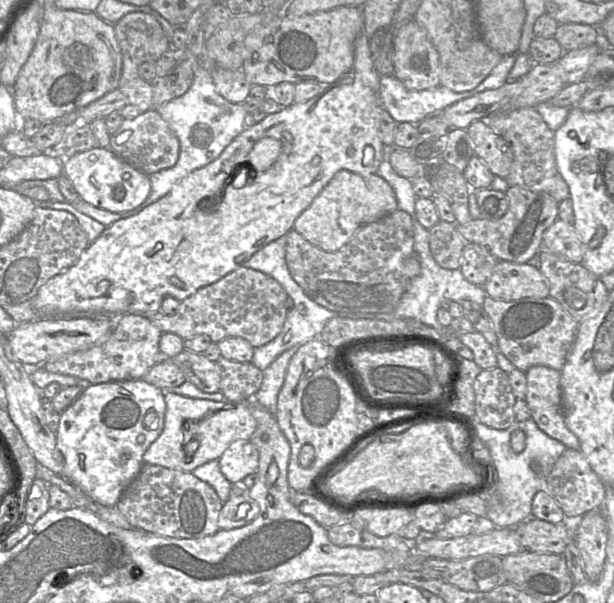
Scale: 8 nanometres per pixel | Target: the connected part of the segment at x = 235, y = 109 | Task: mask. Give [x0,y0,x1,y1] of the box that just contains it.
[72,66,247,226]

